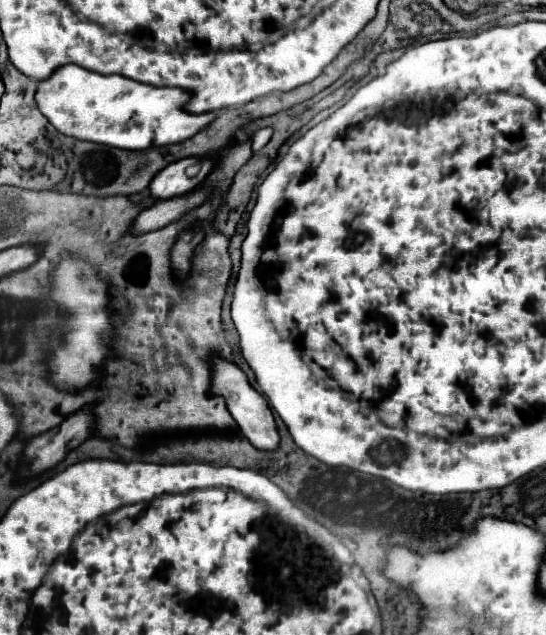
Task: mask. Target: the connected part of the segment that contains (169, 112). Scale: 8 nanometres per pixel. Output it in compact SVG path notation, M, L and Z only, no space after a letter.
M80 65L60 67L52 77L38 83L36 93L40 111L60 133L130 151L186 141L216 117L216 113L192 115L184 111L186 101L188 95L182 89L142 85L122 75L90 73Z

